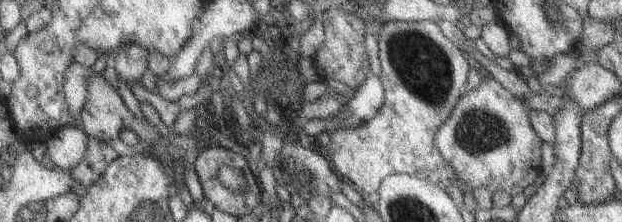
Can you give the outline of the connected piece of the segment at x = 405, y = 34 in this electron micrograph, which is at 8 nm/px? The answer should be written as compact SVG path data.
M388 21L377 32L377 50L380 63L379 79L383 88L383 99L376 114L356 128L336 129L328 132L329 143L324 147L334 172L343 181L350 180L352 187L366 195L378 190L379 184L388 175L403 174L423 178L434 186L445 189L455 185L460 188L452 167L433 147L433 134L451 113L463 88L470 65L469 58L460 47L444 37L434 21Z

